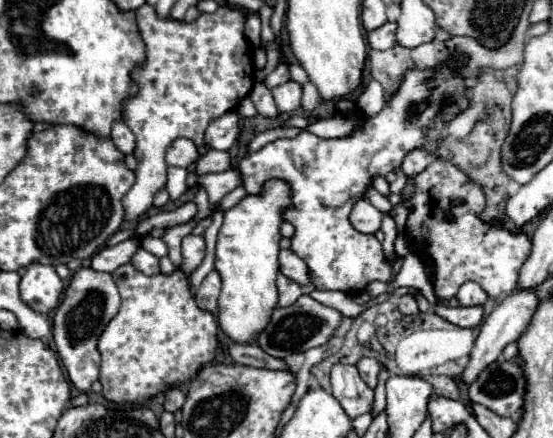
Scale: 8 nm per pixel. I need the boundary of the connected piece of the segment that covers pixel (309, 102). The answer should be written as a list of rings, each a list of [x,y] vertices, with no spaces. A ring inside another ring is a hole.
[[[307,81],[307,83],[303,85],[303,103],[301,103],[301,105],[303,105],[305,111],[313,111],[317,103],[319,103],[319,93],[317,93],[315,85],[313,85],[311,81]]]

